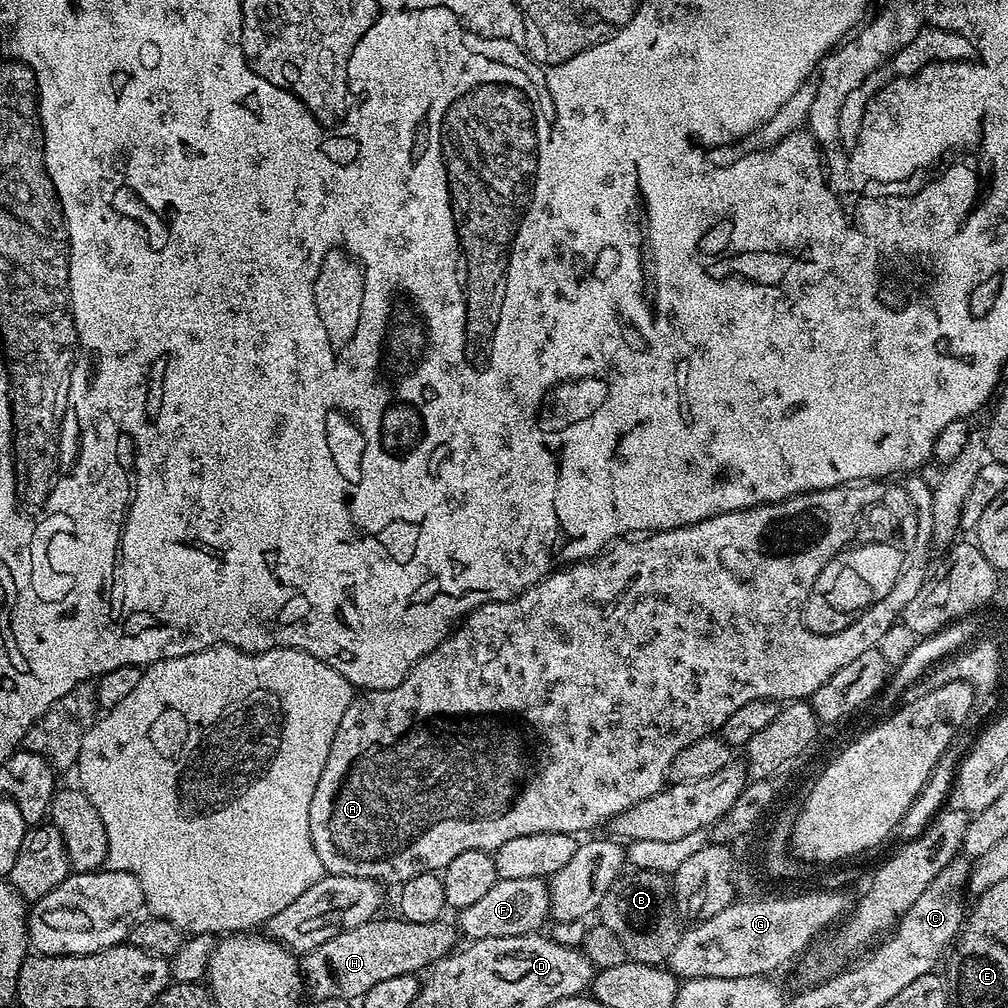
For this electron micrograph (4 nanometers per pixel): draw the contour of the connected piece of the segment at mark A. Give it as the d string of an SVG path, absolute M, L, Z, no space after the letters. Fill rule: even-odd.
M872 482L841 484L838 488L827 488L817 492L801 492L798 496L792 496L789 500L779 500L776 504L759 504L756 508L743 508L737 512L718 514L714 518L706 518L702 522L691 524L685 528L671 528L665 532L644 534L639 538L621 538L605 548L599 556L592 557L591 560L582 560L579 564L569 564L557 568L549 576L539 580L537 584L530 586L512 600L496 600L492 604L483 604L481 608L474 609L469 616L465 616L463 620L459 621L455 631L446 637L433 652L423 656L412 667L410 674L406 674L406 678L402 682L398 682L398 686L386 690L374 690L373 692L361 691L359 694L353 695L346 714L342 714L342 722L338 722L338 730L334 734L334 742L330 746L330 754L326 758L326 766L322 770L322 778L318 778L314 798L310 798L310 838L314 842L314 850L318 850L318 858L322 862L325 873L330 876L370 878L371 880L379 880L385 886L391 886L391 884L399 886L423 872L439 873L447 864L454 862L454 858L458 858L458 854L462 854L466 850L495 853L496 848L502 846L502 842L510 842L510 838L522 838L543 832L571 832L573 834L588 832L591 828L598 827L599 824L600 827L607 825L608 821L614 819L618 814L638 806L646 798L650 798L663 790L668 780L668 771L677 754L686 750L686 746L698 742L698 738L713 735L726 722L726 718L730 718L730 714L734 714L734 710L746 706L746 702L754 702L755 700L807 701L823 684L830 682L830 678L834 678L834 674L838 674L838 670L842 670L842 666L854 662L854 658L866 654L866 650L879 648L882 638L886 635L886 630L890 630L890 626L894 626L901 619L906 602L910 602L910 598L914 598L917 590L915 583L901 583L881 600L868 606L860 615L856 616L852 624L837 633L812 633L804 626L804 604L807 602L815 579L818 578L818 574L822 573L827 563L846 548L844 539L855 530L856 515L863 510L864 504L875 502L876 488L877 485Z

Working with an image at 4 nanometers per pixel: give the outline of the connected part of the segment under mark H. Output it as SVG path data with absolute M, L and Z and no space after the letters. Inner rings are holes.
M399 918L367 920L362 926L354 926L322 942L322 946L318 946L303 957L302 971L307 995L312 995L313 1001L338 997L351 1002L359 1001L360 997L366 994L366 990L370 990L370 986L375 986L377 982L383 982L386 978L398 978L400 972L415 973L416 968L427 969L437 960L443 960L455 949L456 936L458 937L455 927L451 927L446 920L434 923L406 922Z

